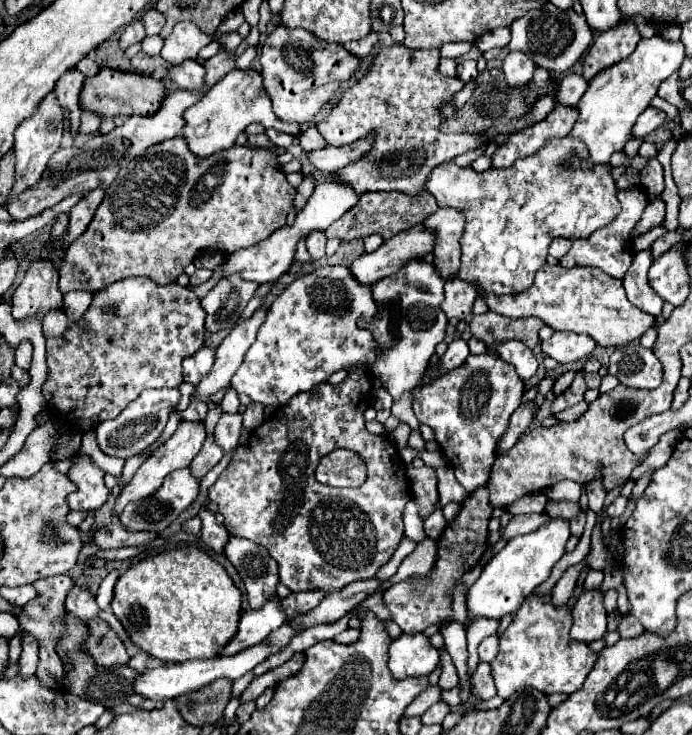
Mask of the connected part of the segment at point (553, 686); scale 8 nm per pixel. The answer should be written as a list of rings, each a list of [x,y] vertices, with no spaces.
[[[527,597],[525,603],[515,613],[515,619],[501,635],[501,645],[497,659],[491,663],[495,687],[499,697],[507,699],[517,689],[533,687],[547,695],[551,693],[575,693],[581,689],[587,673],[597,661],[597,653],[589,645],[569,639],[571,611],[567,605],[553,607],[551,597]]]

